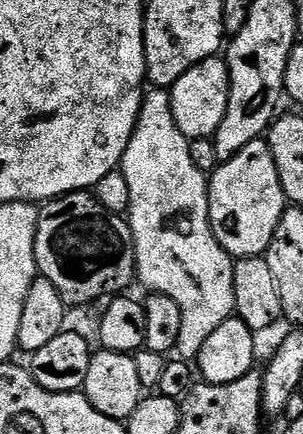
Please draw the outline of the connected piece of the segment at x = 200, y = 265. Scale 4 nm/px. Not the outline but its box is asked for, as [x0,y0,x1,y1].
[118,89,236,361]

